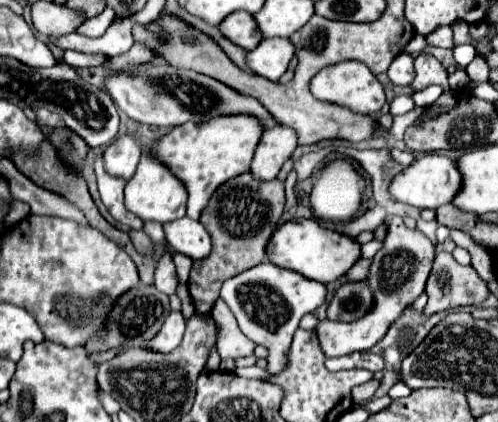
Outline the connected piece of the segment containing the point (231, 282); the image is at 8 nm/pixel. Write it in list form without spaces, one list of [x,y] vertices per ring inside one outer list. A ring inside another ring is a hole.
[[[262,261],[260,265],[226,279],[220,289],[220,297],[234,313],[240,331],[258,345],[268,347],[268,373],[278,375],[286,363],[286,351],[290,347],[292,335],[298,329],[300,319],[306,313],[318,309],[326,299],[326,287],[318,281],[310,281],[294,271],[280,269],[270,261]]]

